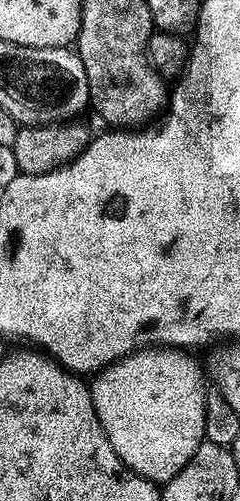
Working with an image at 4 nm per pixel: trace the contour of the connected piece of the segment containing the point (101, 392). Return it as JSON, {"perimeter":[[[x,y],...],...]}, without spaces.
{"perimeter":[[[139,348],[126,355],[125,358],[119,358],[117,362],[110,363],[106,369],[97,371],[96,377],[93,379],[95,382],[92,382],[90,386],[90,395],[96,408],[96,416],[116,452],[116,456],[120,456],[120,460],[126,465],[127,470],[131,470],[134,474],[139,474],[141,478],[146,478],[149,482],[155,484],[165,484],[168,480],[172,480],[172,476],[176,476],[176,472],[180,472],[180,468],[184,468],[184,464],[188,464],[188,460],[192,460],[196,448],[200,448],[200,444],[206,437],[204,432],[204,408],[206,407],[208,382],[204,377],[204,370],[199,359],[197,362],[196,359],[189,358],[186,354],[189,353],[182,348]]]}

